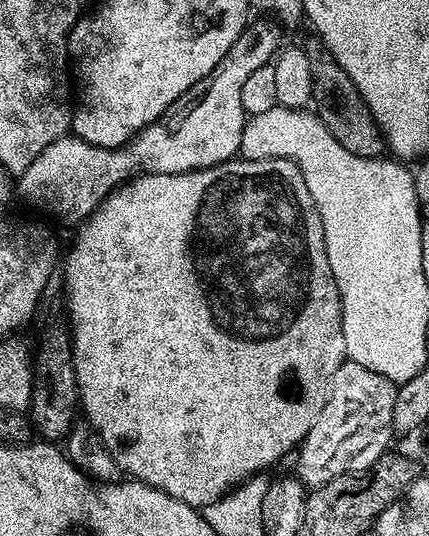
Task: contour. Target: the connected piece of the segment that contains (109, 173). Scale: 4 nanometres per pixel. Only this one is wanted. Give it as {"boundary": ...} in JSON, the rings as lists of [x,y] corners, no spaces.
{"boundary":[[[264,22],[268,24],[252,24],[249,23],[245,27],[244,33],[234,42],[234,46],[230,46],[230,50],[222,58],[222,62],[218,62],[218,66],[214,66],[214,70],[210,70],[210,74],[206,74],[206,78],[199,80],[194,86],[190,86],[190,90],[186,90],[171,106],[160,115],[153,124],[146,128],[140,129],[139,132],[133,135],[132,139],[127,140],[119,148],[103,148],[102,146],[94,146],[85,140],[79,140],[75,134],[67,136],[60,136],[54,142],[50,142],[46,146],[46,150],[42,150],[42,154],[38,154],[38,158],[34,158],[34,162],[30,162],[30,166],[25,172],[19,173],[18,176],[18,196],[21,196],[28,204],[33,204],[36,208],[41,208],[44,212],[49,212],[52,216],[57,216],[60,220],[69,220],[73,226],[79,225],[81,222],[91,216],[92,211],[104,201],[112,191],[119,188],[121,184],[125,183],[129,178],[135,178],[141,174],[182,174],[183,172],[196,172],[200,168],[213,168],[216,164],[224,164],[227,160],[233,159],[240,151],[240,142],[242,140],[242,130],[244,129],[244,122],[246,113],[242,106],[242,82],[246,82],[246,78],[258,66],[269,63],[277,55],[278,49],[281,47],[280,41],[281,29],[275,23]]]}

